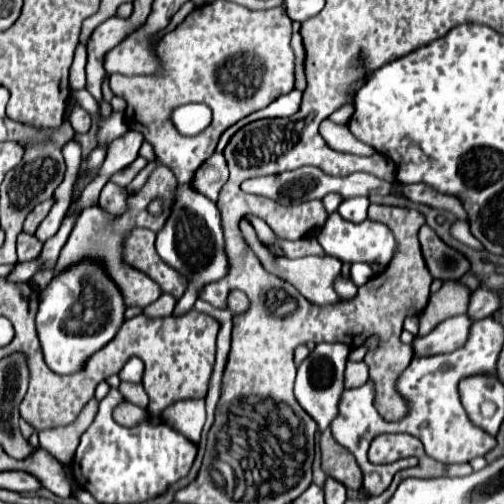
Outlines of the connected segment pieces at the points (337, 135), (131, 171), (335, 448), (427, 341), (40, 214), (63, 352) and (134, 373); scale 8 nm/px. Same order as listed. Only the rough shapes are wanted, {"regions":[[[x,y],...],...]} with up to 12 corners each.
{"regions":[[[330,120],[320,134],[334,150],[372,156],[374,148],[356,140],[348,126]],[[142,156],[110,178],[118,186],[128,186],[148,160]],[[330,430],[320,436],[322,470],[346,488],[362,488],[362,470]],[[470,316],[444,320],[414,338],[414,356],[446,354],[470,336]],[[54,198],[38,204],[26,218],[24,230],[34,234],[48,216]],[[84,258],[40,292],[48,368],[78,372],[118,334],[124,296]],[[130,358],[120,380],[140,382],[144,364],[140,358]]]}

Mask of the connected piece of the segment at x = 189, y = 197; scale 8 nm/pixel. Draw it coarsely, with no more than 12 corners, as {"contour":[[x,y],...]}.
{"contour":[[188,184],[156,250],[188,280],[173,314],[230,270],[220,210]]}

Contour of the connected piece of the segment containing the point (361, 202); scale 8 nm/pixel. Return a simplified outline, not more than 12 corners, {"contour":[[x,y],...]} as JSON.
{"contour":[[346,198],[338,214],[350,222],[364,222],[368,198]]}

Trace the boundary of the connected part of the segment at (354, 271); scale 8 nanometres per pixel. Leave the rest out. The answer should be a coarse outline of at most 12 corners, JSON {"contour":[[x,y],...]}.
{"contour":[[354,262],[350,266],[350,276],[356,286],[366,284],[374,278],[370,264]]}

